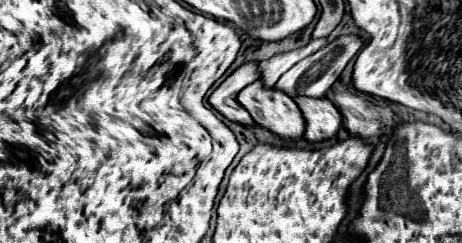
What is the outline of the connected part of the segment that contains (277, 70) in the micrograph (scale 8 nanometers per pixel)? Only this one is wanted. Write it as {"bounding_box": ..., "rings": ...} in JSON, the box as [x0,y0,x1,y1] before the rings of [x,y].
{"bounding_box":[260,37,328,85],"rings":[[[326,37],[322,39],[312,39],[308,45],[300,47],[300,49],[294,49],[294,51],[286,51],[286,53],[278,53],[266,61],[260,63],[260,69],[262,69],[262,79],[266,85],[274,85],[274,81],[278,81],[290,67],[294,67],[298,61],[306,59],[308,55],[316,53],[318,49],[322,49],[324,45],[328,43]]]}

